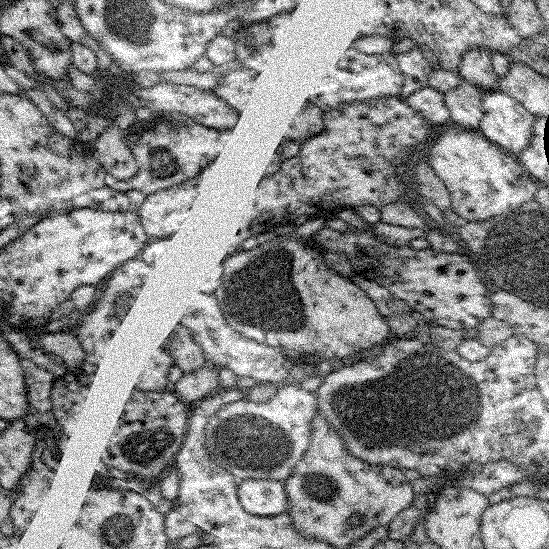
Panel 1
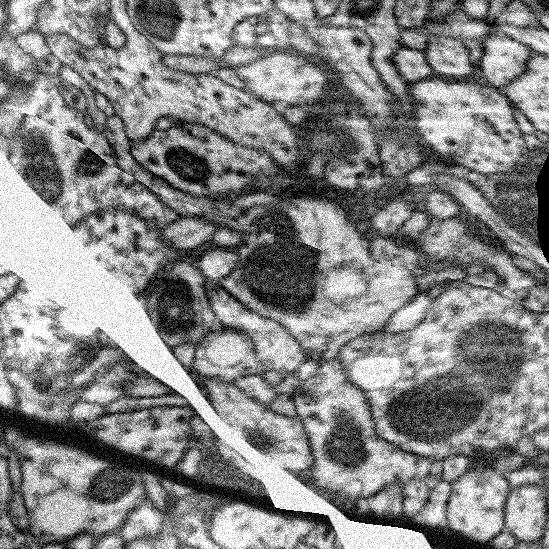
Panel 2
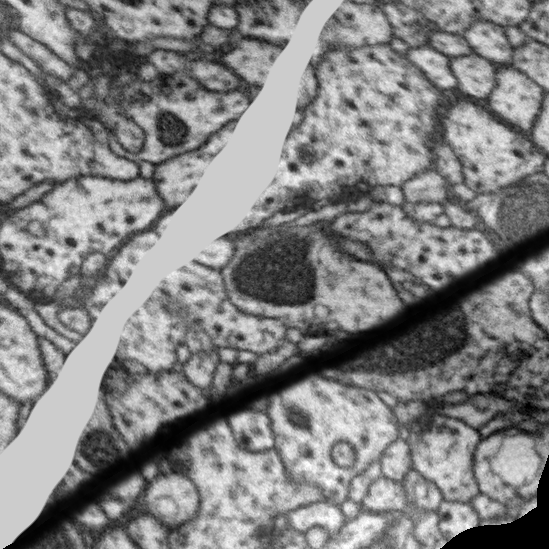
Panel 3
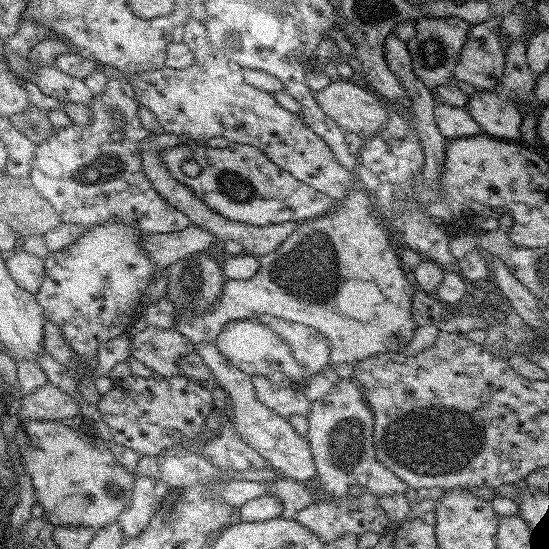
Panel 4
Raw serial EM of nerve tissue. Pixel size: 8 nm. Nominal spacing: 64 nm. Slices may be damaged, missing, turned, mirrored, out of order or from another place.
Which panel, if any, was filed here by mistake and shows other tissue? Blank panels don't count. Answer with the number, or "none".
none

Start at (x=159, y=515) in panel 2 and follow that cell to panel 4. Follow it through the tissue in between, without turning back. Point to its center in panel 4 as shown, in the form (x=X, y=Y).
(x=147, y=493)

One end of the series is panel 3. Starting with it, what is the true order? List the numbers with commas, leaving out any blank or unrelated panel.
3, 1, 2, 4

